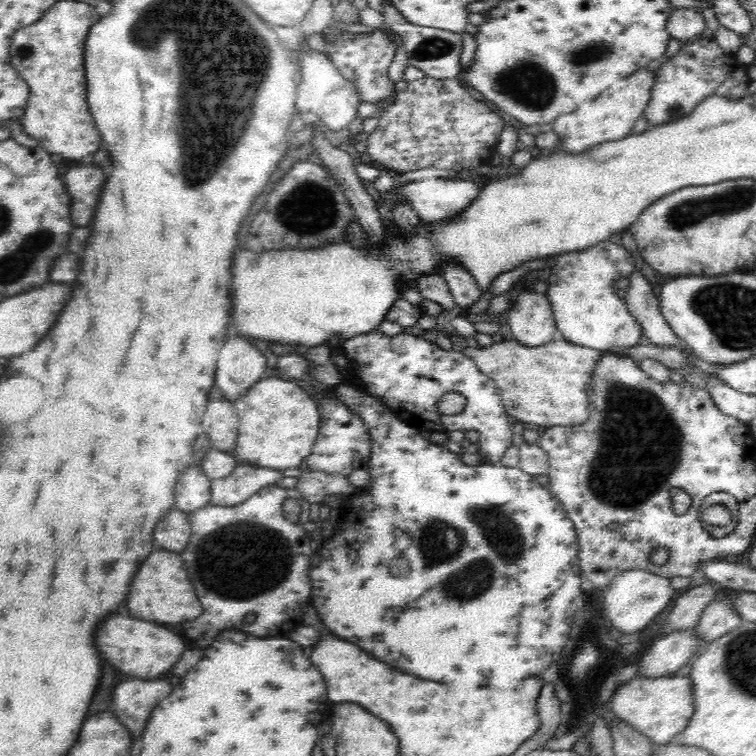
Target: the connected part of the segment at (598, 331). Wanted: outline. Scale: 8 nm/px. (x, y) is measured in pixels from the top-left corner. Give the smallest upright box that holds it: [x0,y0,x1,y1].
[547,240,643,351]

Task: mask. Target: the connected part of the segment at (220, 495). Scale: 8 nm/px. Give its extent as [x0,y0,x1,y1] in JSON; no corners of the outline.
[210,464,280,506]

